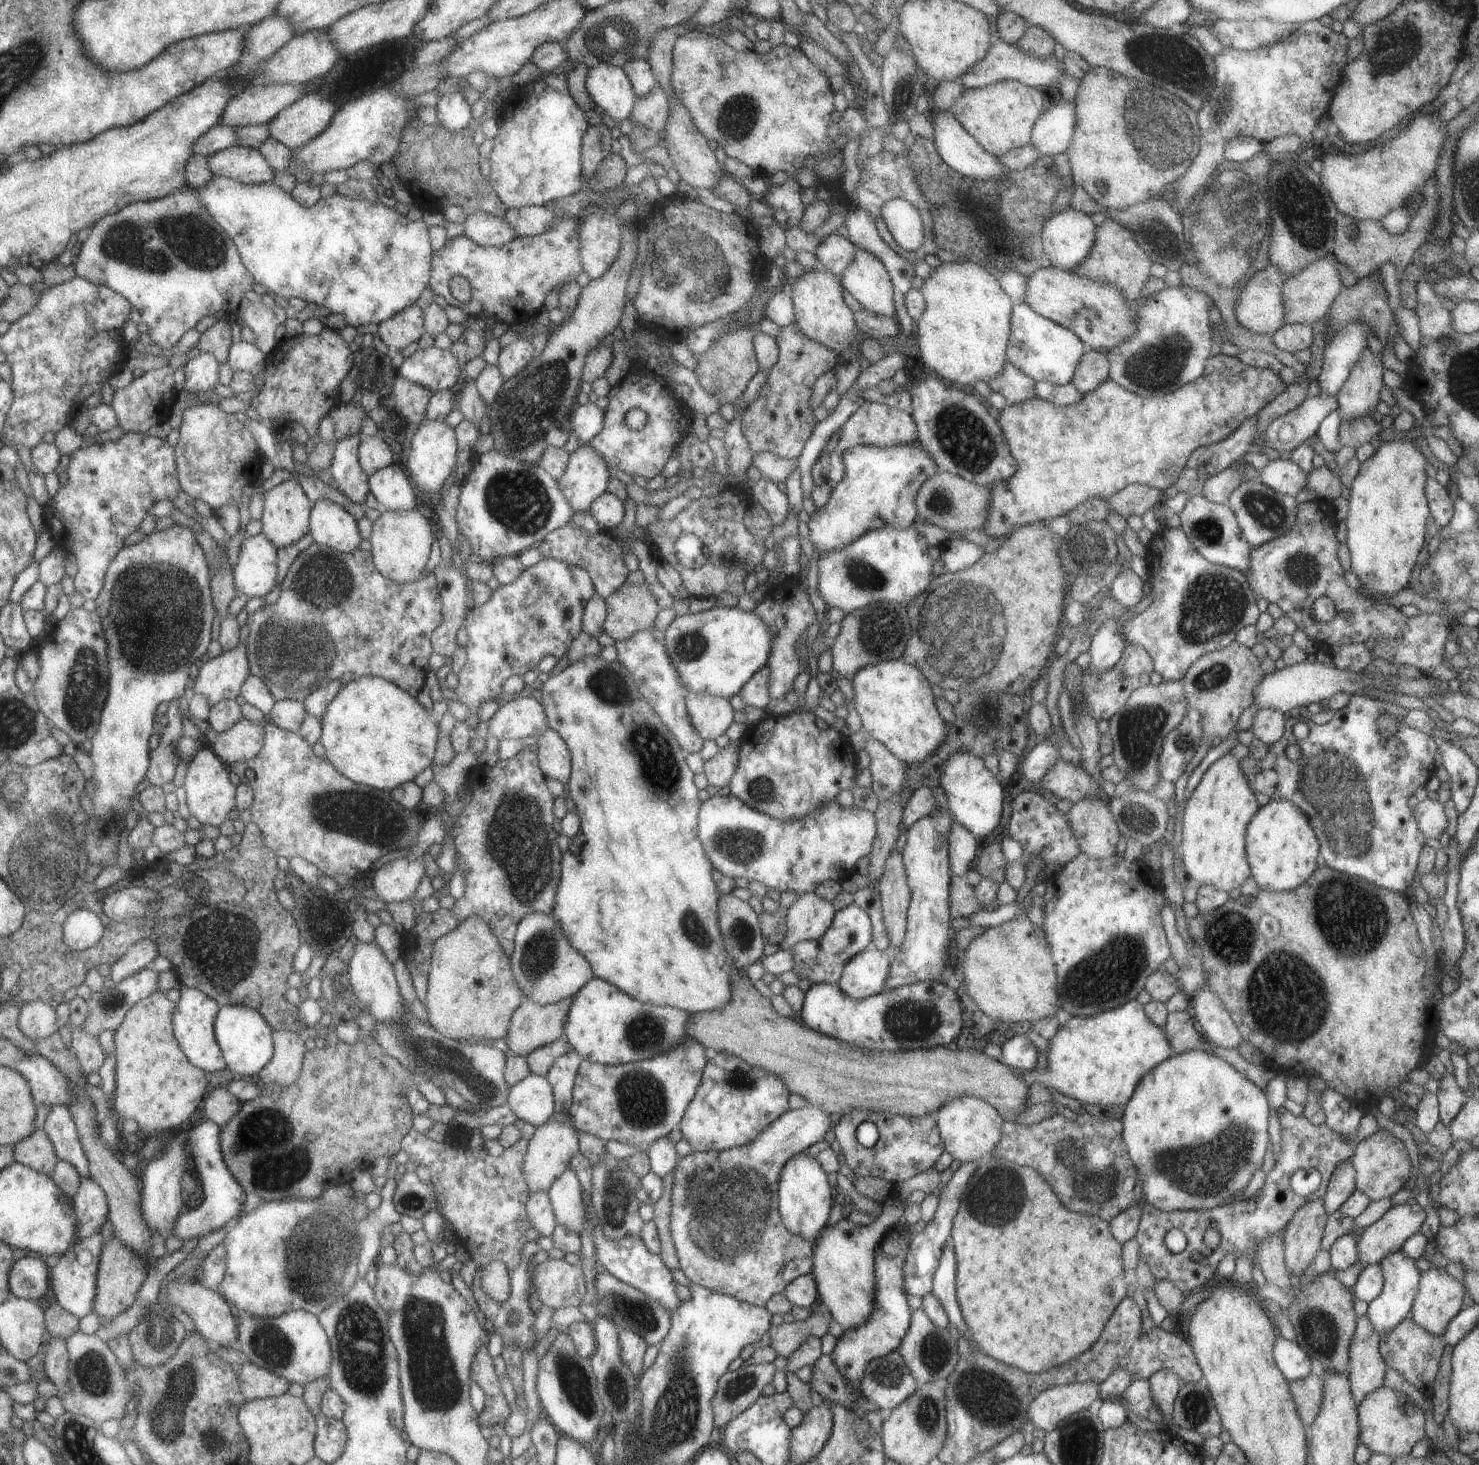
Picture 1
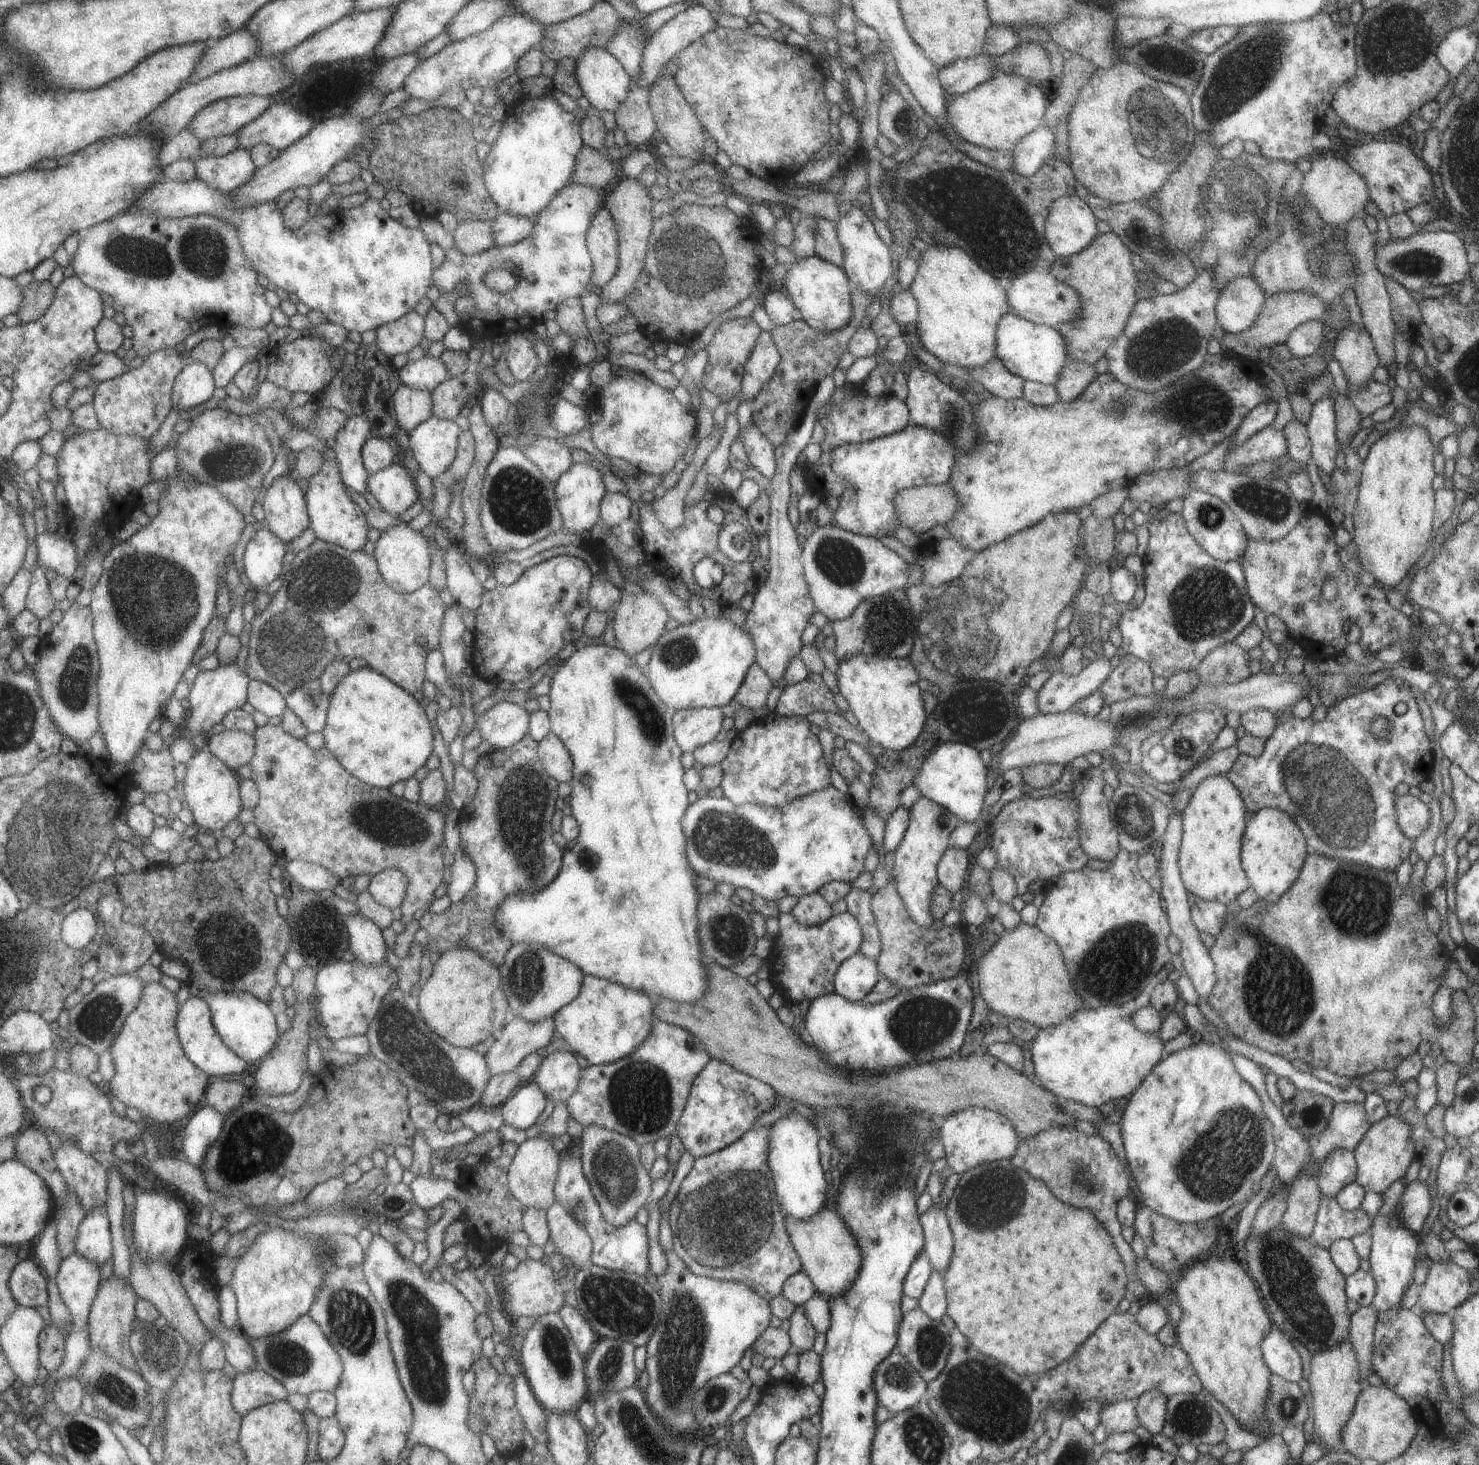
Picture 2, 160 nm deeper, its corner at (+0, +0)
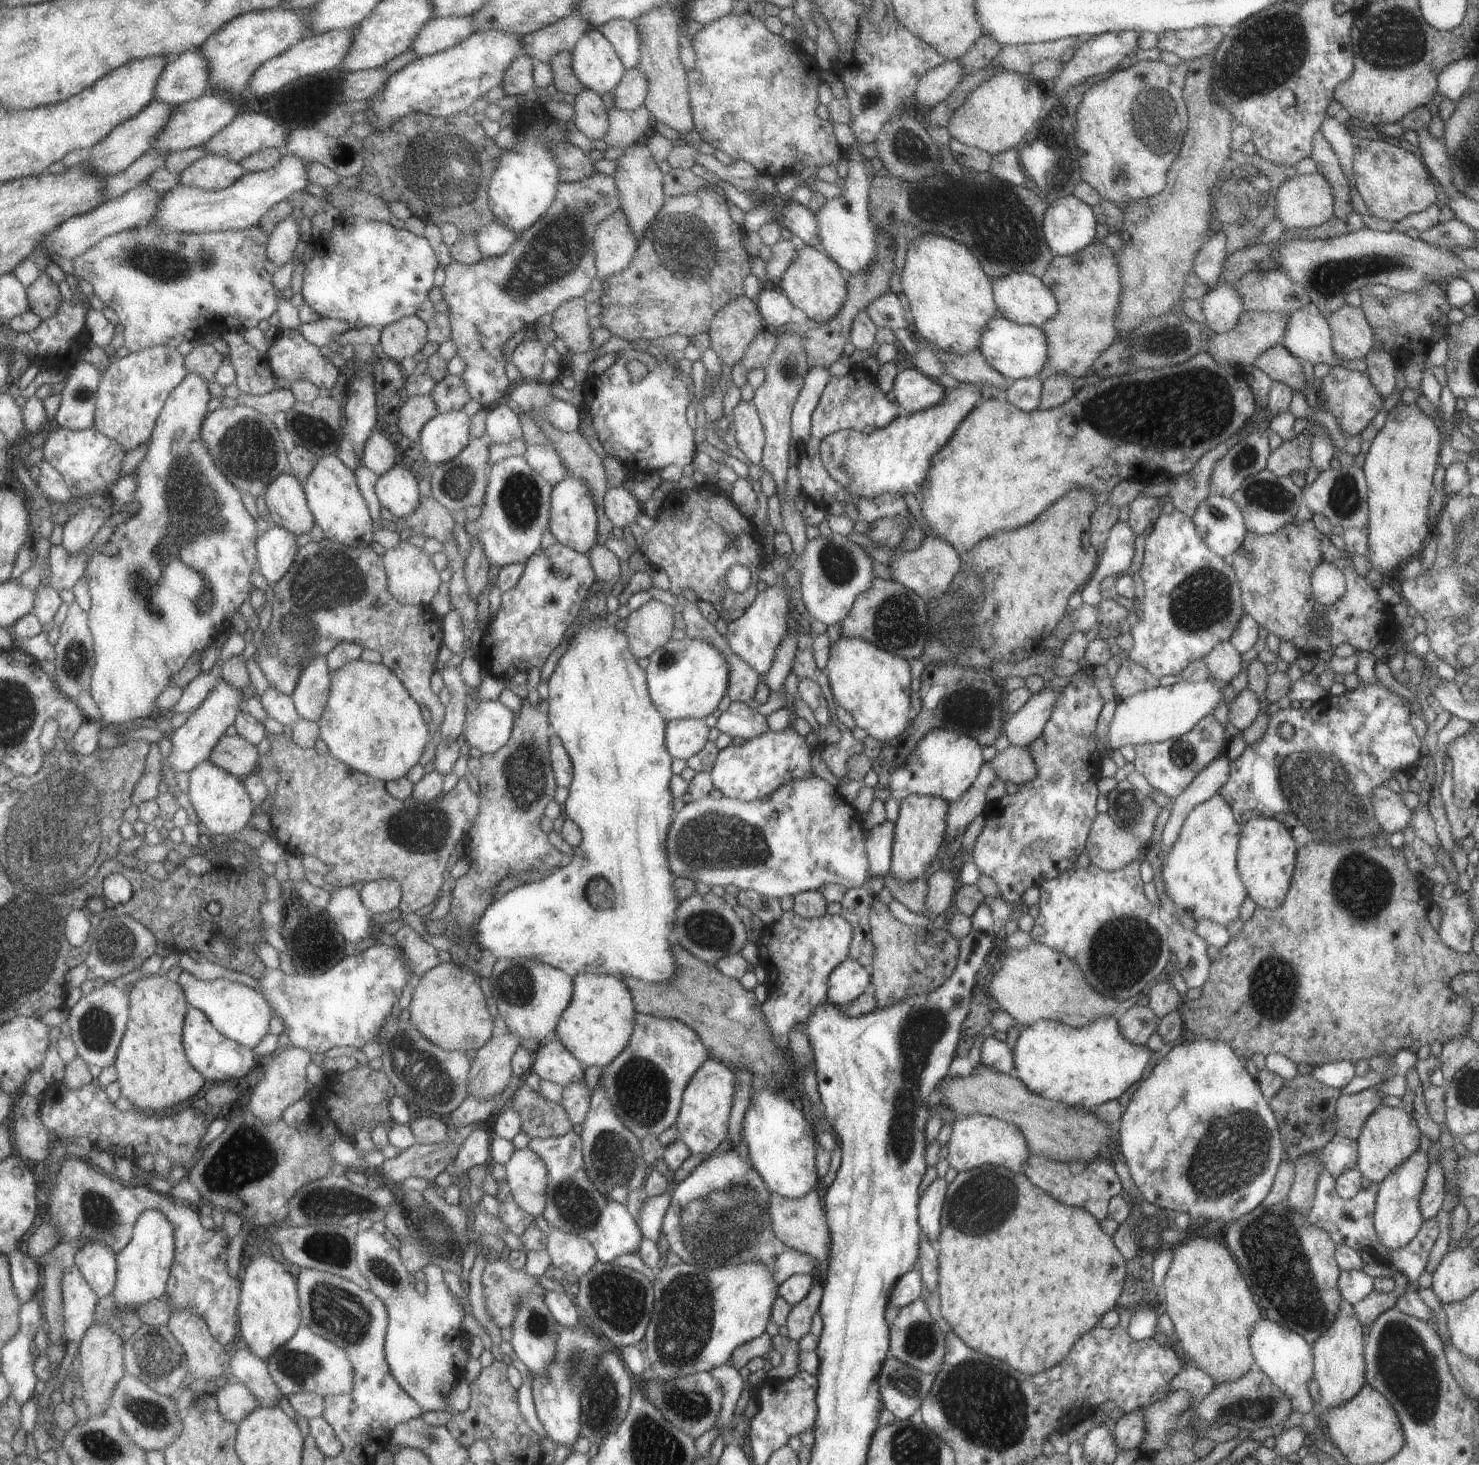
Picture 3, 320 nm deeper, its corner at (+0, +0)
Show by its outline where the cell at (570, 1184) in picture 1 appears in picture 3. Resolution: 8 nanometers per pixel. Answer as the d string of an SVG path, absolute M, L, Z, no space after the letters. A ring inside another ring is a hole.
M549 1226L545 1247L553 1267L561 1270L564 1275L573 1275L577 1279L598 1262L594 1249L587 1240L564 1231L561 1227Z

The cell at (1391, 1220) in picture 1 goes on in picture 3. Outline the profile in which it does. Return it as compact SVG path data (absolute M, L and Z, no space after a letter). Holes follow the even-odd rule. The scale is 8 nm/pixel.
M1437 1161L1431 1162L1425 1174L1425 1180L1423 1180L1423 1190L1417 1198L1419 1212L1423 1220L1434 1217L1440 1209L1446 1191L1445 1182L1447 1180L1443 1176L1441 1166L1437 1164Z

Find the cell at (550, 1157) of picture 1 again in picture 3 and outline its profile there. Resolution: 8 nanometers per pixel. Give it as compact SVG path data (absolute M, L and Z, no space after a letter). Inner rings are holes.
M513 1150L504 1165L507 1185L515 1203L535 1218L546 1208L547 1168L533 1150Z

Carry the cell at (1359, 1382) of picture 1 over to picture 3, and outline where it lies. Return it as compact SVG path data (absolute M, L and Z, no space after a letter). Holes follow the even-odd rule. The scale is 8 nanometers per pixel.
M1399 1285L1387 1293L1371 1290L1363 1300L1352 1305L1357 1322L1363 1327L1371 1326L1380 1313L1395 1307L1395 1302L1397 1302L1397 1298L1401 1296L1401 1293L1402 1289Z

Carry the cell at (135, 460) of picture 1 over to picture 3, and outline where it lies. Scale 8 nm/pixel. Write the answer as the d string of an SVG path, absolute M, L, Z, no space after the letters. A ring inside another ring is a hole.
M52 424L47 428L48 436L43 443L45 460L51 462L63 476L74 498L84 498L85 494L100 495L121 478L121 466L125 460L125 446L117 440L103 435L96 426L86 430L73 431Z

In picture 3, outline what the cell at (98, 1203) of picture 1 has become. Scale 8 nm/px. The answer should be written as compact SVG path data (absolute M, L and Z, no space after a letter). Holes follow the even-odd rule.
M99 1240L87 1242L76 1254L76 1264L99 1299L114 1293L119 1276L117 1252Z

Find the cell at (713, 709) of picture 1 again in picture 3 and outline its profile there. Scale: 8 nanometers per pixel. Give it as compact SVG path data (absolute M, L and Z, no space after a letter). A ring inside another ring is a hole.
M703 718L671 720L665 730L665 748L673 759L687 761L706 744L709 730Z

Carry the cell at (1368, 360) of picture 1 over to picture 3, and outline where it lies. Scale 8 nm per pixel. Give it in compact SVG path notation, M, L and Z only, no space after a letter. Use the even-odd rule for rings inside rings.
M1343 302L1341 308L1335 310L1326 319L1326 322L1331 330L1331 350L1333 350L1333 354L1337 358L1341 358L1345 362L1351 362L1351 360L1364 358L1369 353L1373 345L1373 334L1360 307L1351 306Z

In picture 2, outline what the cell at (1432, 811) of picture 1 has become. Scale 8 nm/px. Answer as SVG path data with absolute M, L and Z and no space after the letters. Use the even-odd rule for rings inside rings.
M1408 794L1395 795L1393 802L1398 829L1412 841L1426 827L1429 818L1428 806Z

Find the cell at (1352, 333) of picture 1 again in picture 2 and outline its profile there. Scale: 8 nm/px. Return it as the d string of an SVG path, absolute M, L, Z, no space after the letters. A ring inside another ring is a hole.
M1326 395L1313 404L1310 417L1304 424L1310 440L1310 458L1312 458L1316 464L1319 472L1327 475L1336 467L1335 454L1337 454L1337 450L1339 449L1339 442L1336 437L1336 418L1333 407L1332 395Z

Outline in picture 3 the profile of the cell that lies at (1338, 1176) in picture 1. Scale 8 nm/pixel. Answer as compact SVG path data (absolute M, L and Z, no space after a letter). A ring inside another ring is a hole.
M1336 1133L1320 1152L1322 1153L1322 1164L1333 1179L1356 1167L1357 1144L1341 1134Z

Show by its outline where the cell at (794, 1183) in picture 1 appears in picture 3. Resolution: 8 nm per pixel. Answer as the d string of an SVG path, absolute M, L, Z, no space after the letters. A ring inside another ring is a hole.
M757 1090L750 1101L741 1122L740 1137L747 1146L751 1168L755 1168L768 1190L781 1198L795 1200L813 1192L819 1178L815 1167L817 1140L812 1124L789 1100L771 1090Z

